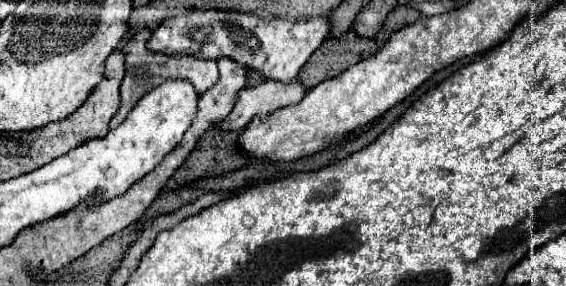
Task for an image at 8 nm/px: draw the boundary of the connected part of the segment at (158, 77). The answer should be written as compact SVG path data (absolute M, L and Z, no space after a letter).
M150 30L136 32L128 40L128 44L124 46L126 76L122 80L122 86L120 86L120 108L114 114L114 118L110 120L110 128L116 128L118 124L122 124L126 120L126 116L130 114L130 110L136 106L136 102L144 94L148 94L150 90L154 90L160 84L164 84L164 80L188 80L196 88L198 96L202 96L204 92L208 92L218 82L218 66L212 60L192 60L188 56L174 58L174 56L164 56L164 54L152 54L152 52L148 52L146 42L150 40L150 34L152 34Z

